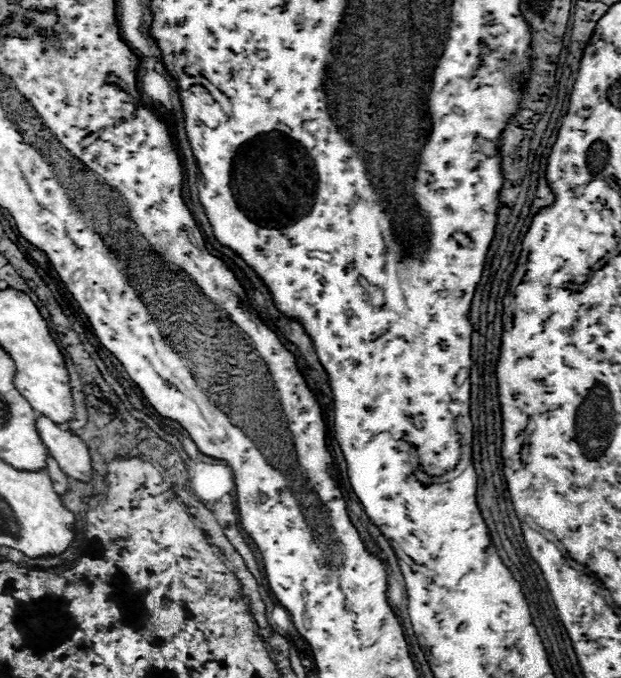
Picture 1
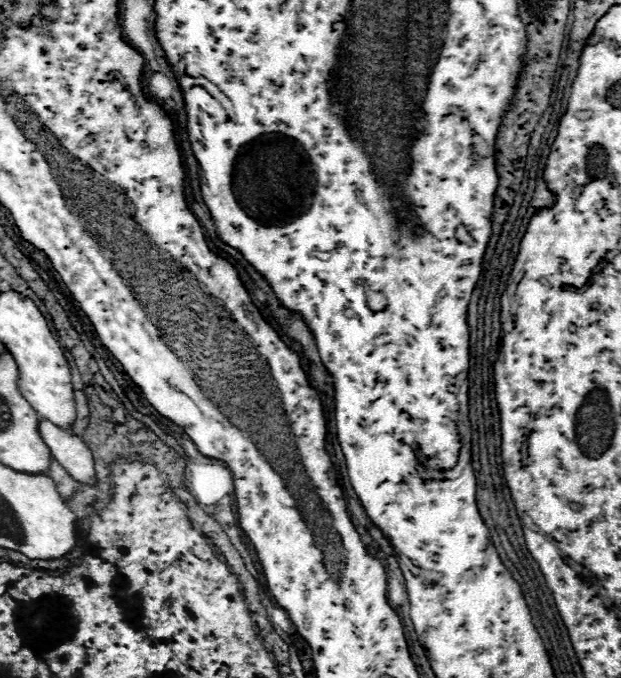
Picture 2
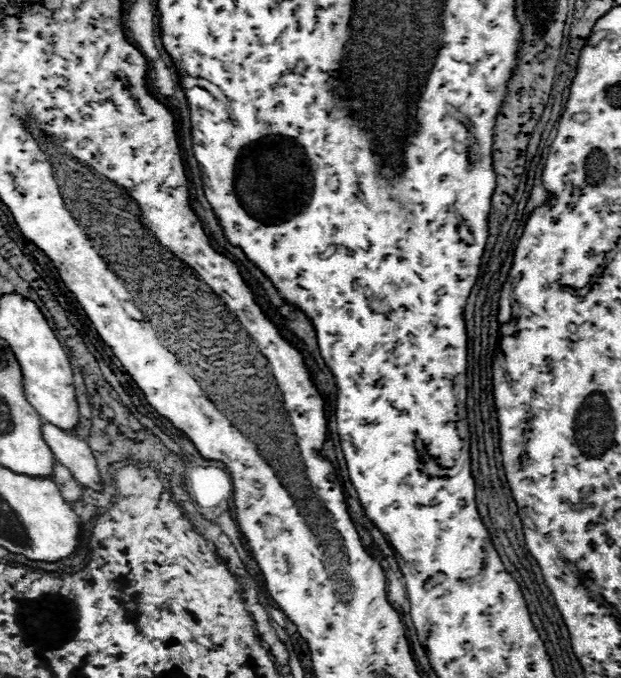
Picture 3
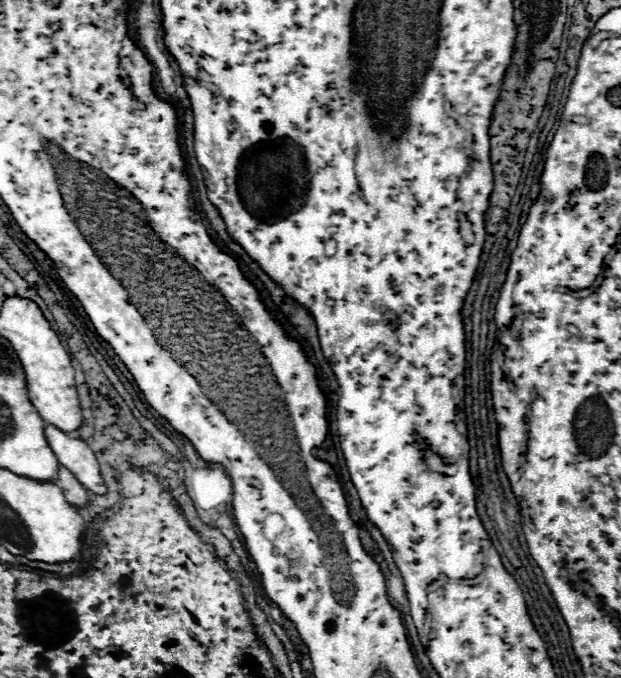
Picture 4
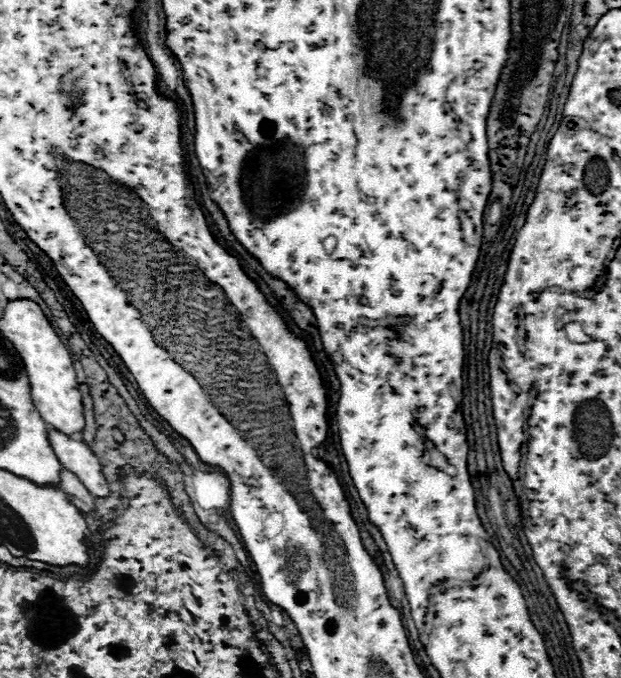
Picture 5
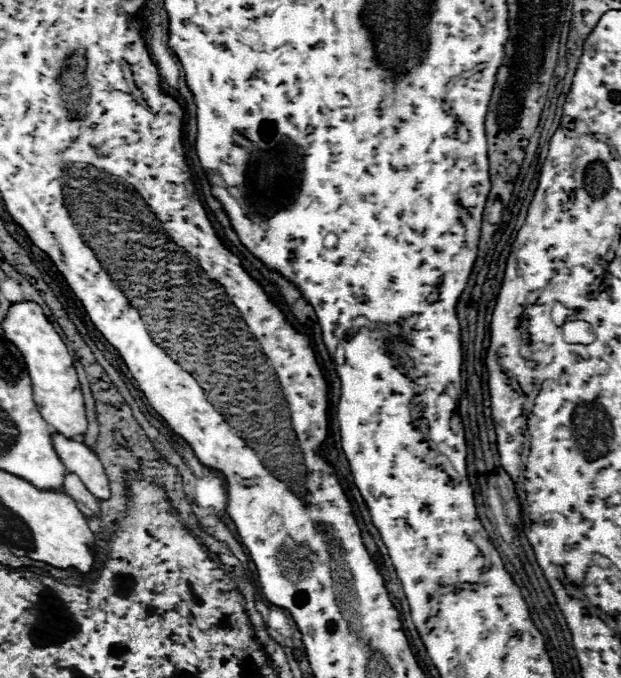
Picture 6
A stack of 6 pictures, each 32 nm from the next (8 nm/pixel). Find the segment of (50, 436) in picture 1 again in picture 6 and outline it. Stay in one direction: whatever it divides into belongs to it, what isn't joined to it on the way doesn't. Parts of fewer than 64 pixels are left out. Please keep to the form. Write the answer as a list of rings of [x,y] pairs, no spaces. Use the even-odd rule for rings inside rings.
[[[52,434],[52,444],[66,470],[80,476],[80,480],[84,480],[84,486],[96,498],[108,500],[112,496],[110,482],[100,458],[84,442],[76,442],[66,436]]]

